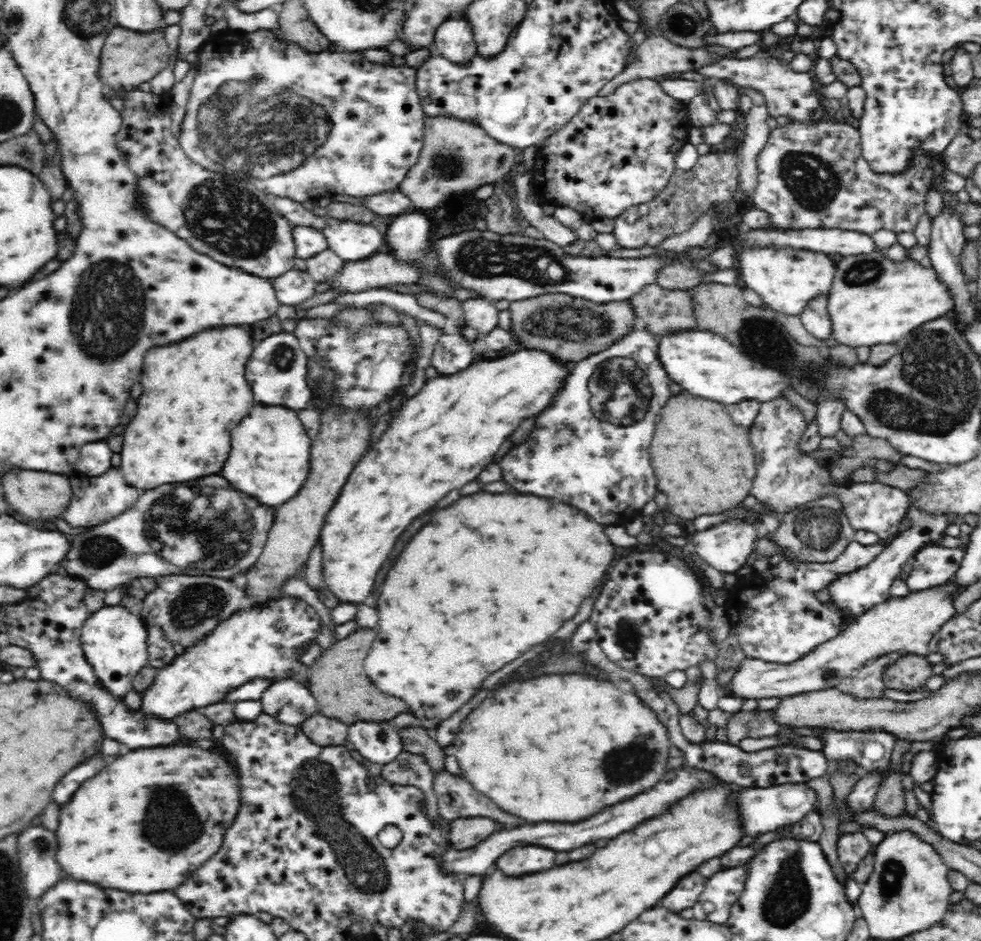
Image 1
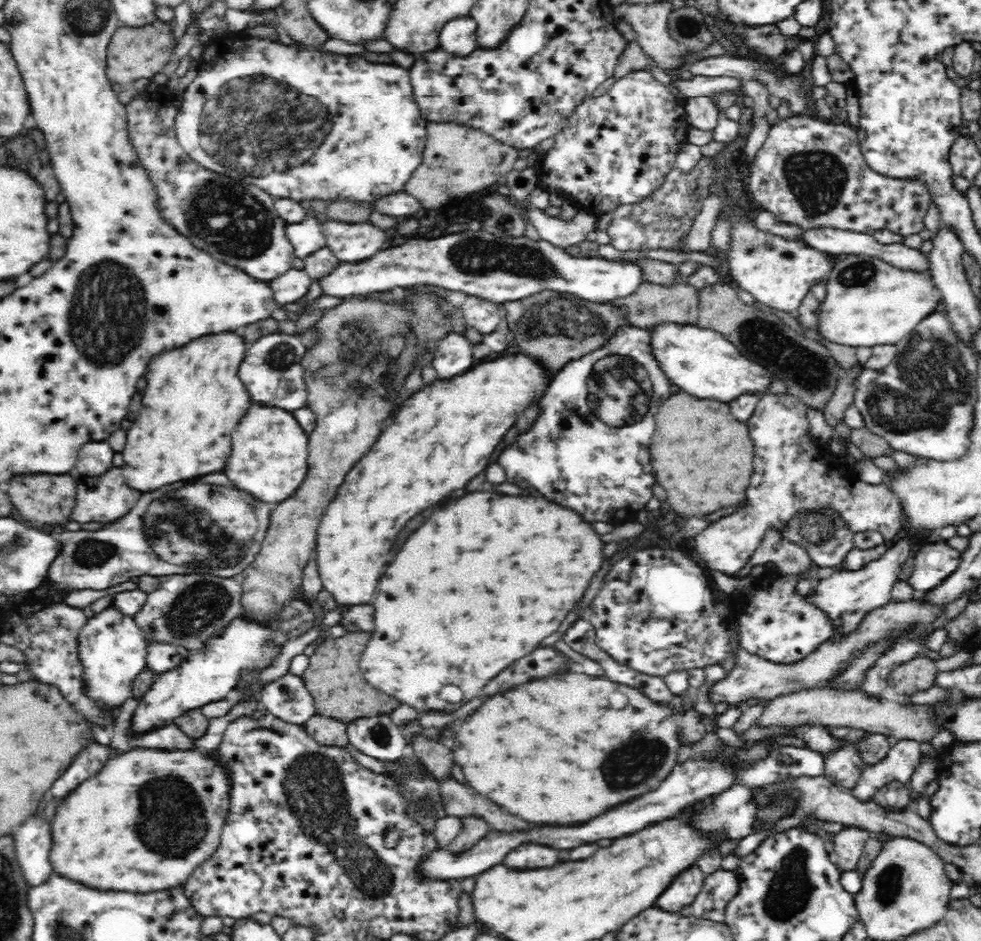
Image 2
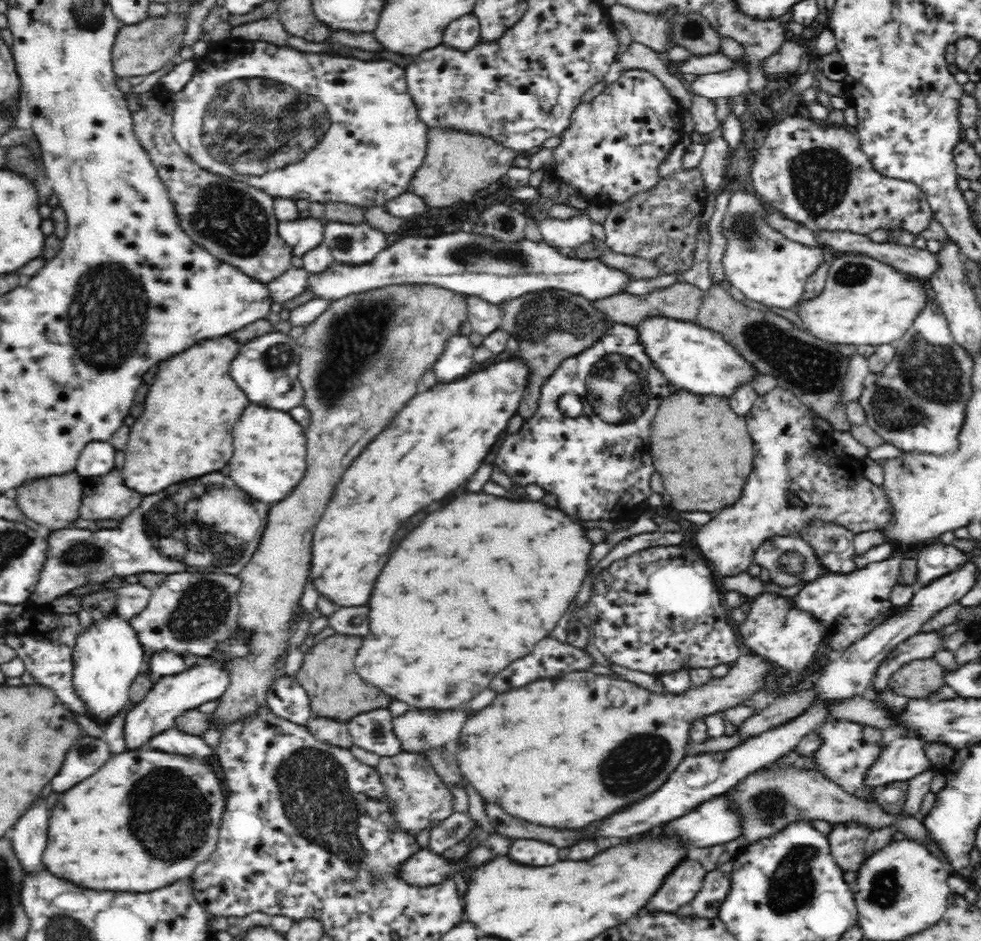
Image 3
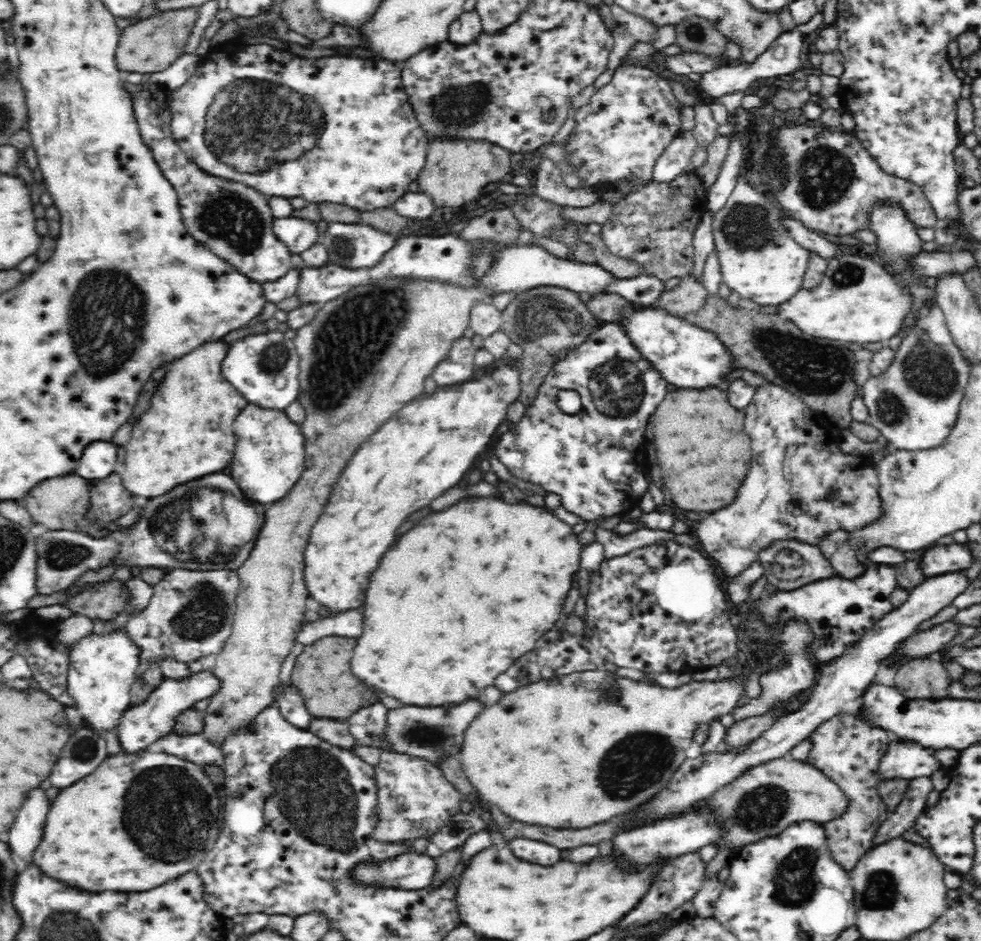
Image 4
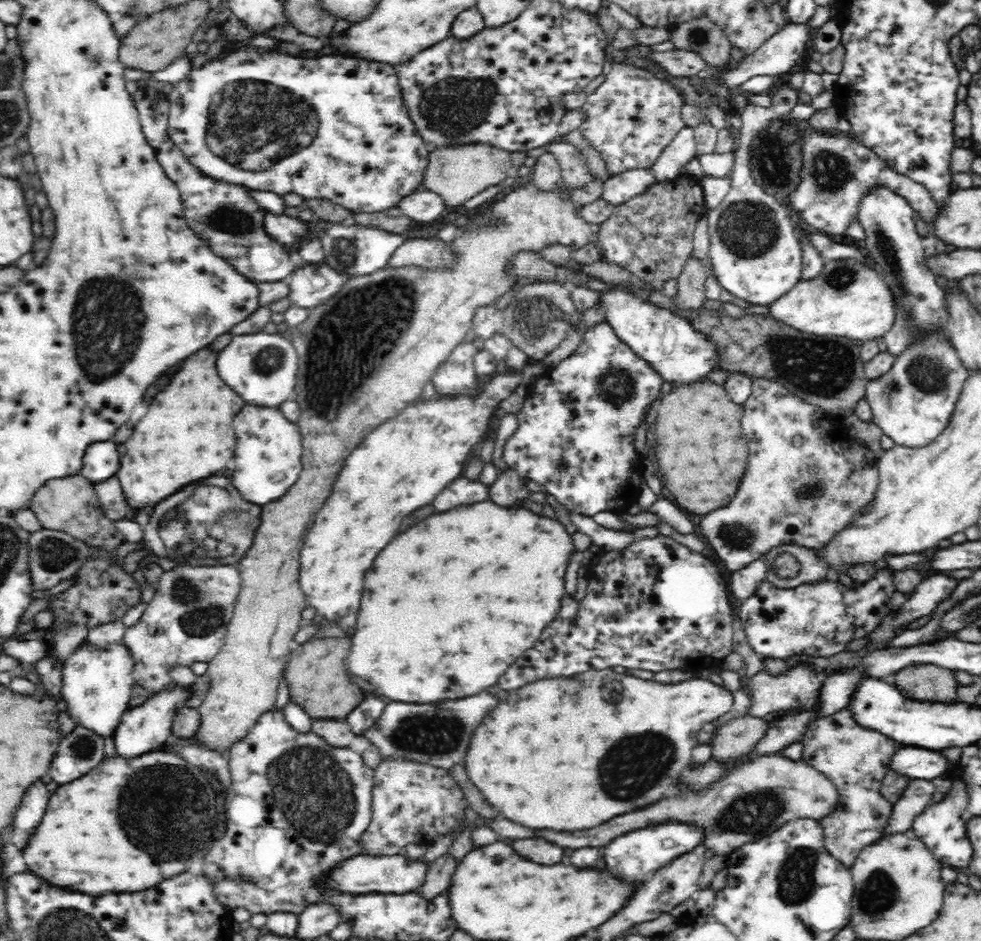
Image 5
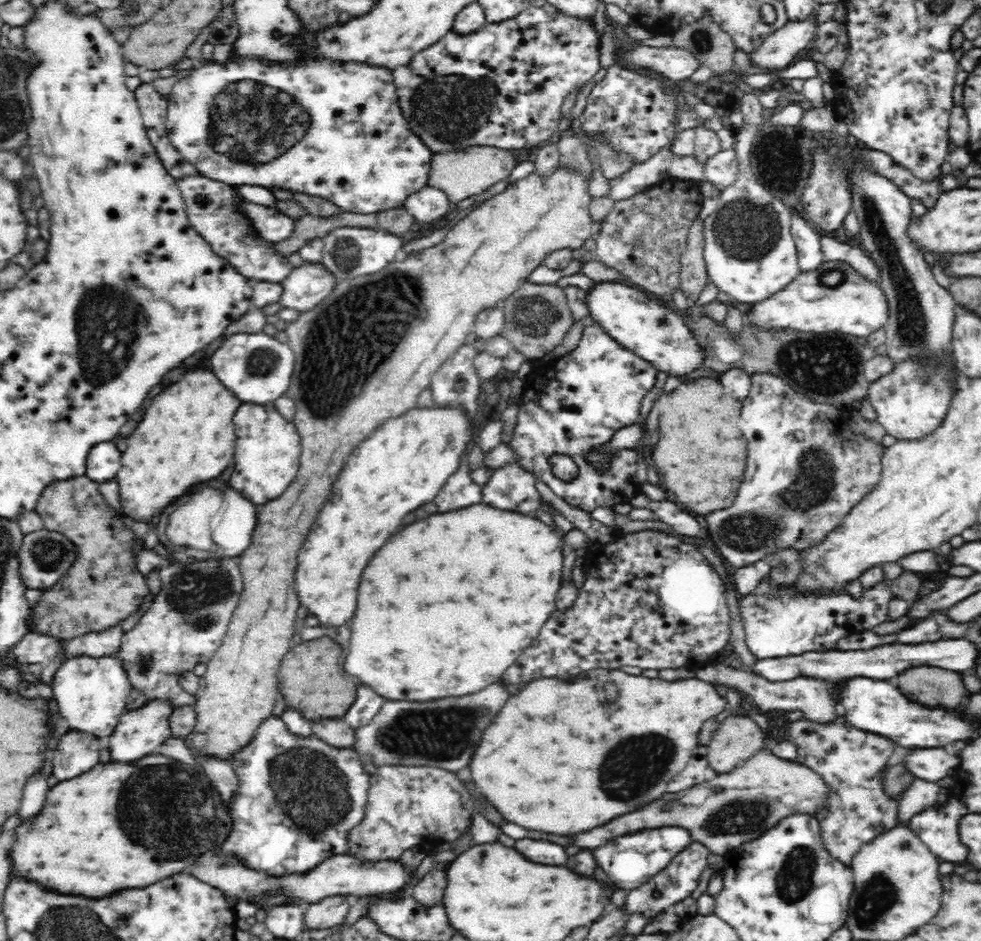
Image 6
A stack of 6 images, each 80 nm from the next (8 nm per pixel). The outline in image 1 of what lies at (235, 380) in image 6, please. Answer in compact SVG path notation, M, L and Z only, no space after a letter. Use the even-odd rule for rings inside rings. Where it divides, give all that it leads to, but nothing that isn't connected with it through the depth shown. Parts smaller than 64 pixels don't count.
M282 330L256 342L246 366L244 376L252 388L254 400L268 406L286 406L298 411L310 405L314 396L307 383L308 355L302 350L297 336Z

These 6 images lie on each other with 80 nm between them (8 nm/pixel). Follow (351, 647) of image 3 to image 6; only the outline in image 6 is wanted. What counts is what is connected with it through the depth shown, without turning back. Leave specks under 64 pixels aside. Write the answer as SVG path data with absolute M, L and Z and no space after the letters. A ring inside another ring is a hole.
M328 636L302 641L292 646L294 648L291 648L290 652L282 658L277 672L278 688L280 688L280 694L286 702L286 706L298 710L306 720L343 716L347 712L348 706L352 704L352 700L354 700L356 686L354 686L354 682L350 682L350 678L348 678L348 682L344 680L344 674L342 674L340 664L338 664L338 662L342 662L340 646ZM348 690L352 690L352 698L346 698Z

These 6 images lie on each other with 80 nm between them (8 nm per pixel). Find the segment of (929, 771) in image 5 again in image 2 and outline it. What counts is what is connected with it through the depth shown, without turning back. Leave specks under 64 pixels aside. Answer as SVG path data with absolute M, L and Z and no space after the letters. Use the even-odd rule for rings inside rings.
M911 739L898 740L894 746L889 748L884 758L866 767L856 788L851 791L852 794L862 801L870 801L879 788L886 786L892 780L898 780L906 784L910 808L914 808L914 803L911 802L912 796L910 796L910 780L914 770L920 766L924 755L920 750L920 744L921 742Z

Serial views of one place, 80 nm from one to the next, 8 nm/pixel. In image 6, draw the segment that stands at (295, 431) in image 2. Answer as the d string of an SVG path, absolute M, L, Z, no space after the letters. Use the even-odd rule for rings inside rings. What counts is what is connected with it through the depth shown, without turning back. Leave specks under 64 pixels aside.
M240 404L234 414L236 426L236 454L234 468L240 472L230 474L230 486L253 502L254 505L264 504L270 498L278 498L282 490L294 480L300 458L300 436L294 430L294 424L282 420L276 408L272 406L254 406Z

